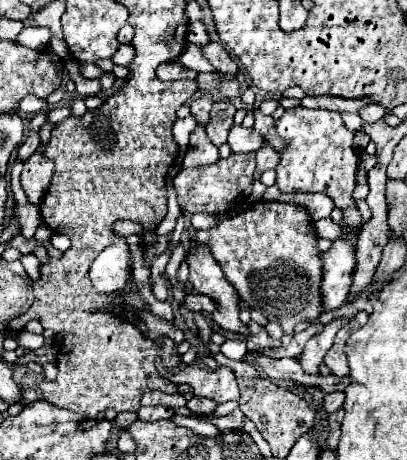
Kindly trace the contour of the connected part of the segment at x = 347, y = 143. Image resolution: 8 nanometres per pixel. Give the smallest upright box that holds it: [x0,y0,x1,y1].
[276,108,362,244]

